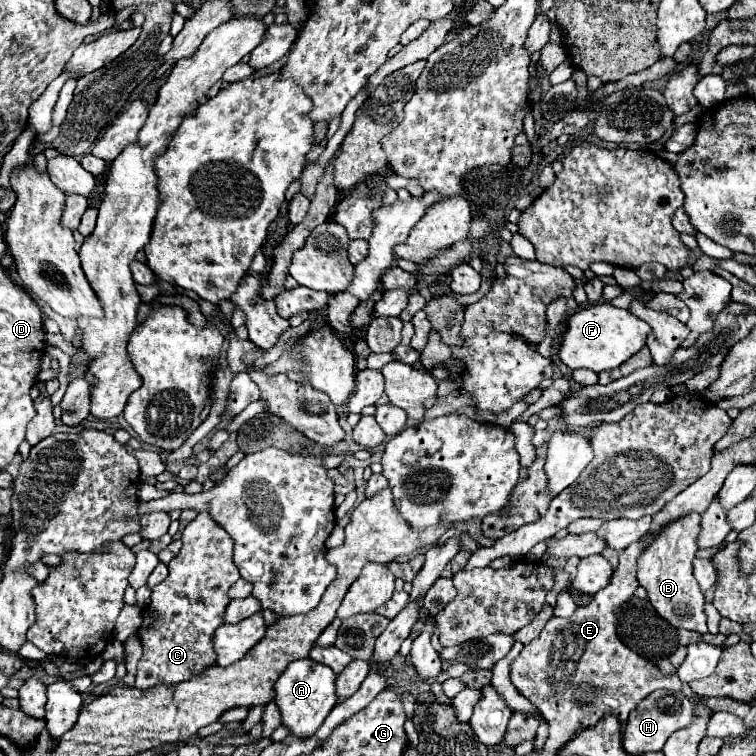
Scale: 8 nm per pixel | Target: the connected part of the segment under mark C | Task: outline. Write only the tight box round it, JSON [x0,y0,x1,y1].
[136,514,240,690]

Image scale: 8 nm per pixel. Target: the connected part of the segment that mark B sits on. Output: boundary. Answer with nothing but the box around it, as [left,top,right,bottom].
[638,512,708,632]

